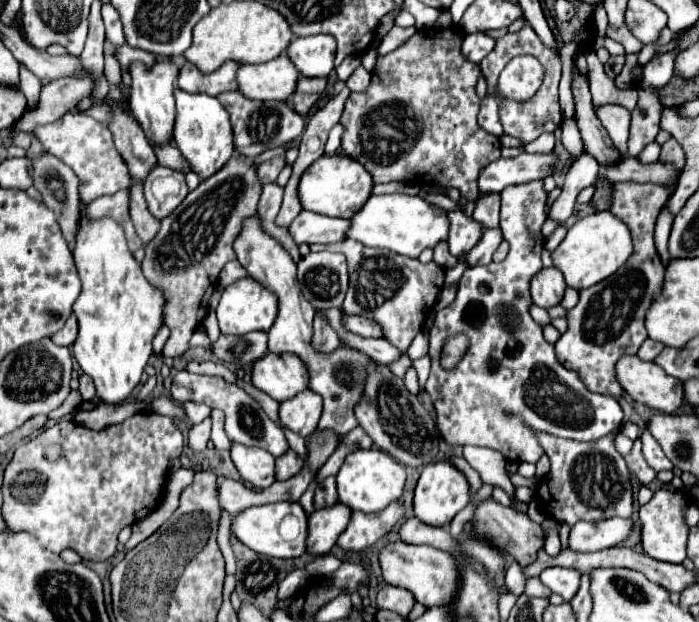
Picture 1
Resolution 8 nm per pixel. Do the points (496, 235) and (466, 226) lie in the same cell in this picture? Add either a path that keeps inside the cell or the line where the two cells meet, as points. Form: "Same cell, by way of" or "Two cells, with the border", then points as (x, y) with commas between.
Two cells, with the border (465, 254), (467, 253), (467, 251), (470, 251), (481, 240), (481, 237), (484, 235), (484, 232), (487, 229)

